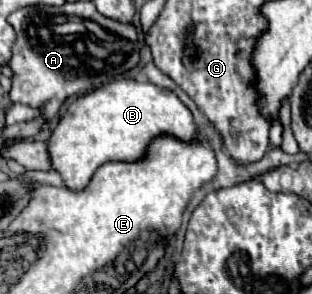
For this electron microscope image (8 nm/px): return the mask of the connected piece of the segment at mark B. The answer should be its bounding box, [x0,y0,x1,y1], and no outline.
[48,79,198,191]

